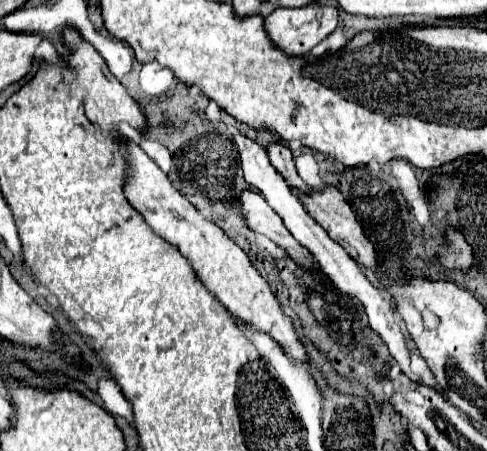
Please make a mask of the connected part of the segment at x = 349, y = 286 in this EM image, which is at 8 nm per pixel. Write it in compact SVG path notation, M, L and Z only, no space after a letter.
M235 134L235 136L233 136L233 142L235 142L237 148L239 148L239 160L241 160L243 178L263 194L263 198L269 202L269 206L281 216L285 228L293 234L293 238L295 238L299 244L303 244L303 246L315 256L315 260L321 264L323 272L335 282L335 286L337 286L341 292L347 292L347 294L351 294L351 296L357 298L357 302L361 304L363 312L367 314L369 326L383 338L383 342L387 344L391 356L397 360L401 372L405 372L411 380L419 382L419 378L409 372L409 348L407 348L407 344L405 344L405 338L403 338L403 334L401 334L397 322L395 322L395 316L393 316L393 312L391 312L391 304L387 304L385 298L381 296L381 292L361 274L357 262L355 262L337 242L333 242L333 240L329 238L329 234L307 214L307 210L303 208L303 204L299 202L299 198L297 198L297 196L291 192L291 188L285 184L283 176L271 166L265 148L259 146L255 140L247 138L245 134Z

